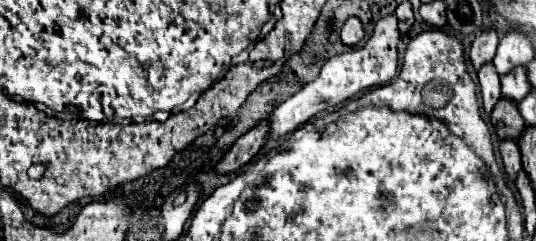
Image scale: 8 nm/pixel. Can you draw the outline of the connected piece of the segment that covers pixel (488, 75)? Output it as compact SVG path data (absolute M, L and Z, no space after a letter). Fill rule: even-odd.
M492 63L484 65L478 73L478 81L480 81L480 95L482 95L482 105L484 105L484 113L490 115L496 101L500 99L500 77L494 69Z

